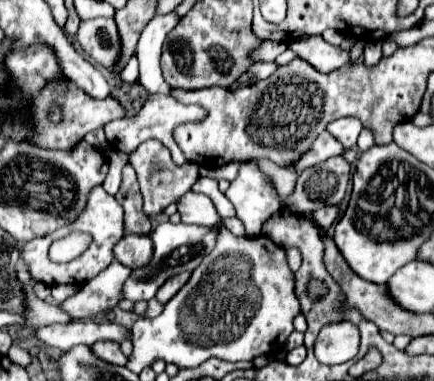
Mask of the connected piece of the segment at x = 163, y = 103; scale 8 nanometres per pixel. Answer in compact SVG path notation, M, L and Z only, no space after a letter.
M151 95L149 101L143 105L143 109L135 115L135 117L125 117L125 119L119 119L119 121L111 121L105 125L105 135L107 135L107 141L111 143L111 147L123 151L123 153L131 153L135 151L135 147L139 147L143 141L147 139L159 139L166 147L171 151L171 159L177 163L177 165L183 165L187 159L185 155L181 153L179 145L175 143L173 139L173 131L179 127L179 125L185 125L185 123L201 123L203 119L207 117L207 111L199 105L181 105L177 103L173 97L163 97L163 95Z

